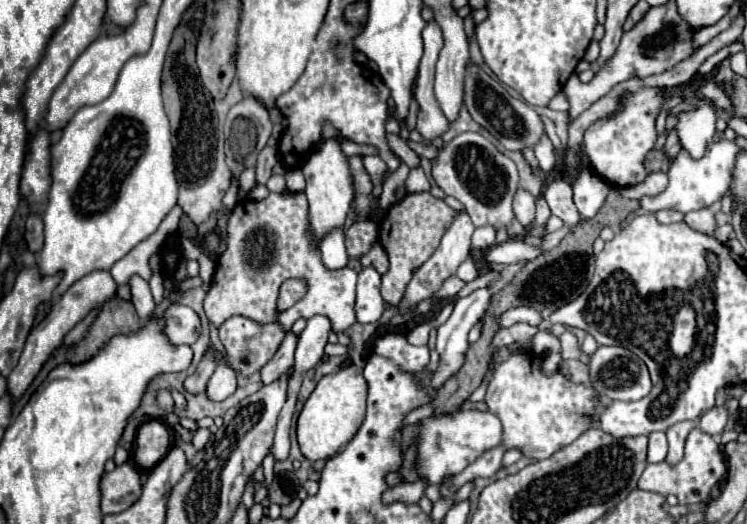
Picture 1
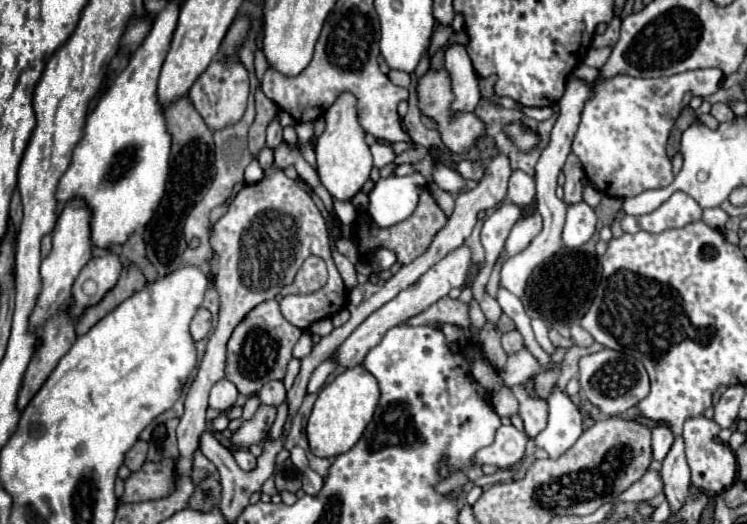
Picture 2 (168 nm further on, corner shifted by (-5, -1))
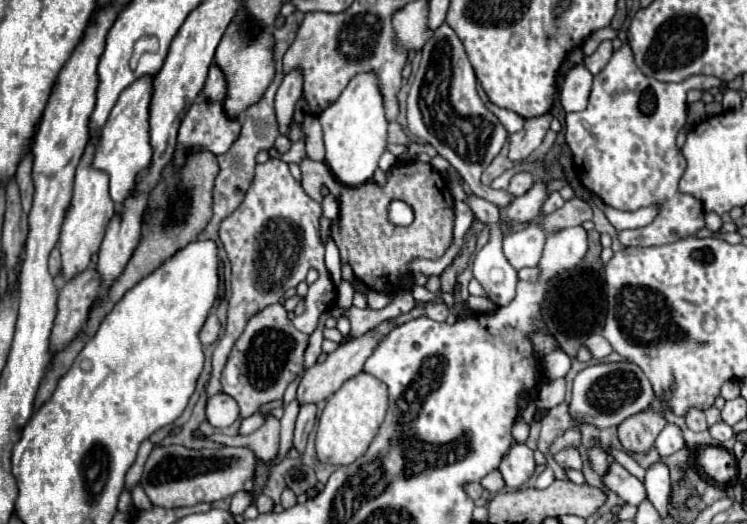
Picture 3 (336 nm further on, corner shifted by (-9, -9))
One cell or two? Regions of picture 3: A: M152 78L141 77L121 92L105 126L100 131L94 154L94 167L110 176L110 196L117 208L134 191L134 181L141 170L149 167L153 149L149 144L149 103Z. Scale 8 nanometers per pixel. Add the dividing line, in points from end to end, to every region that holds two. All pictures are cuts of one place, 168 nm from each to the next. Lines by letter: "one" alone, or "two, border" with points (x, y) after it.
A: one

